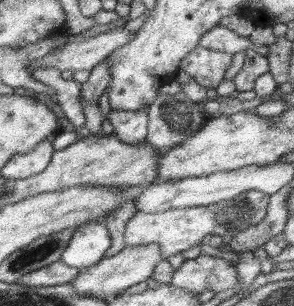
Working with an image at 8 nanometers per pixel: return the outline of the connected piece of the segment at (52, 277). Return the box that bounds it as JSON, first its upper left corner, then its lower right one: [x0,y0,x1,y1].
[16,259,80,286]

